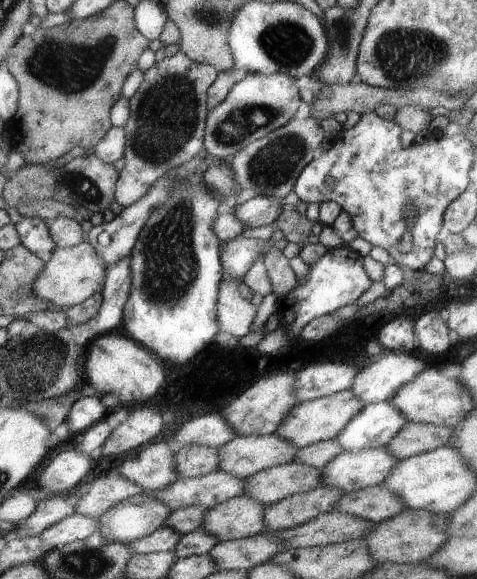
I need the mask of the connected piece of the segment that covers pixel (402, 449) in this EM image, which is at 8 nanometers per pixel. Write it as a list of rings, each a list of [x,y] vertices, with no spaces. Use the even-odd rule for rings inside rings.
[[[407,420],[384,448],[393,457],[402,460],[448,445],[452,433],[453,428]]]

